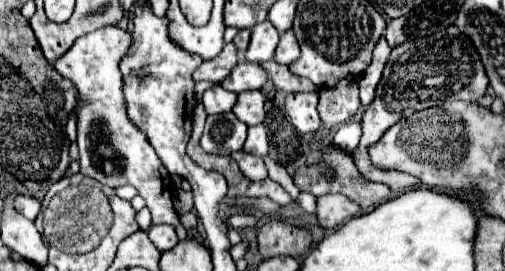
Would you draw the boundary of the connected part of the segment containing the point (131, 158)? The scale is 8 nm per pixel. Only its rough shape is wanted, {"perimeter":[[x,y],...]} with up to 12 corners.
{"perimeter":[[128,32],[78,38],[54,68],[90,104],[78,114],[80,172],[134,186],[152,224],[188,232],[170,174],[126,118],[118,64]]}

